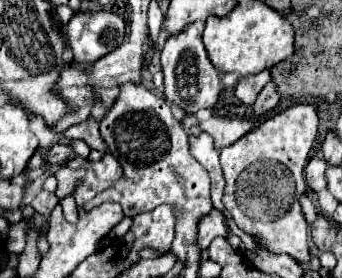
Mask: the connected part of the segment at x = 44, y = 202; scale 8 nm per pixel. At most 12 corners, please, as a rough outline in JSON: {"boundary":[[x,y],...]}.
{"boundary":[[47,190],[31,202],[35,212],[49,218],[59,200]]}

